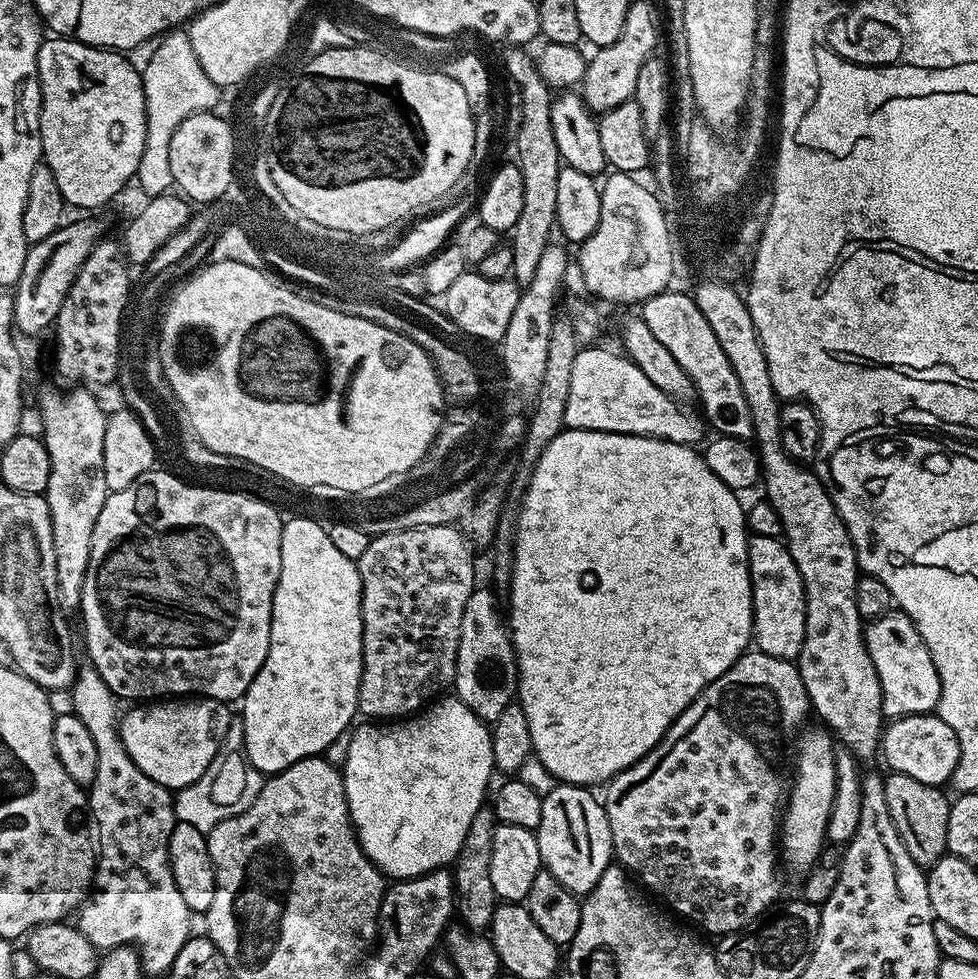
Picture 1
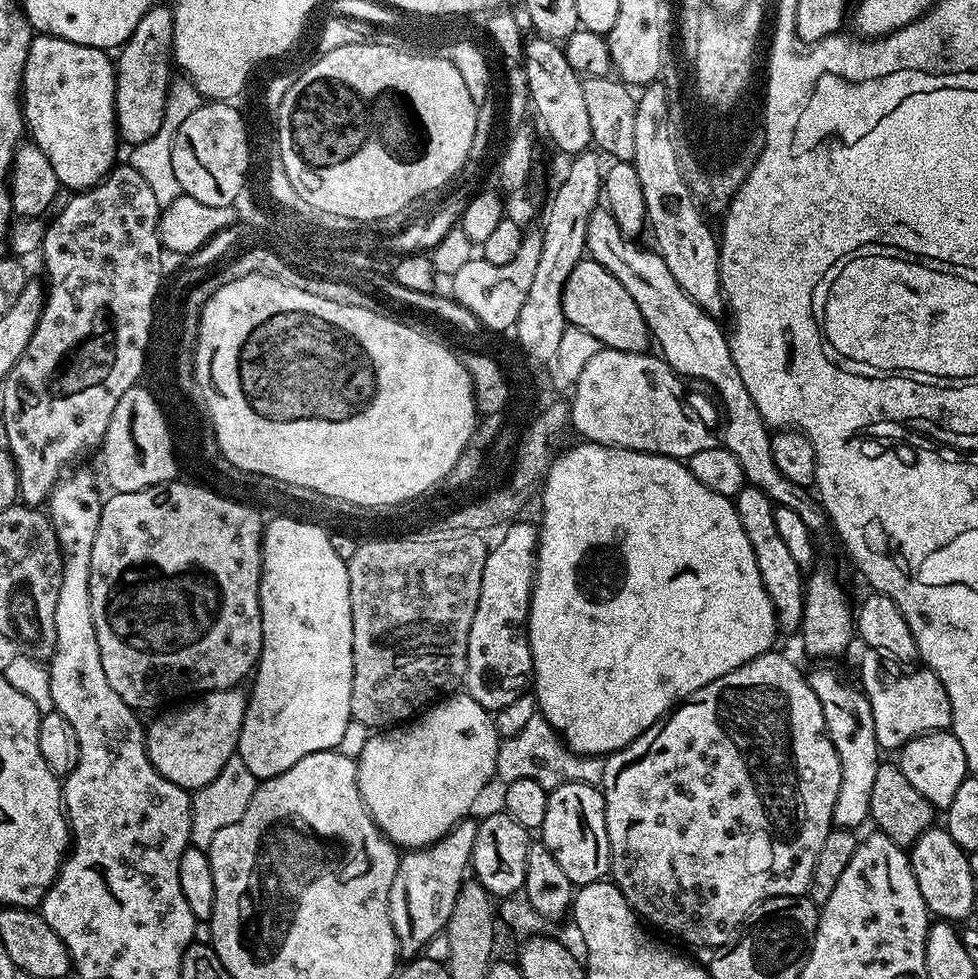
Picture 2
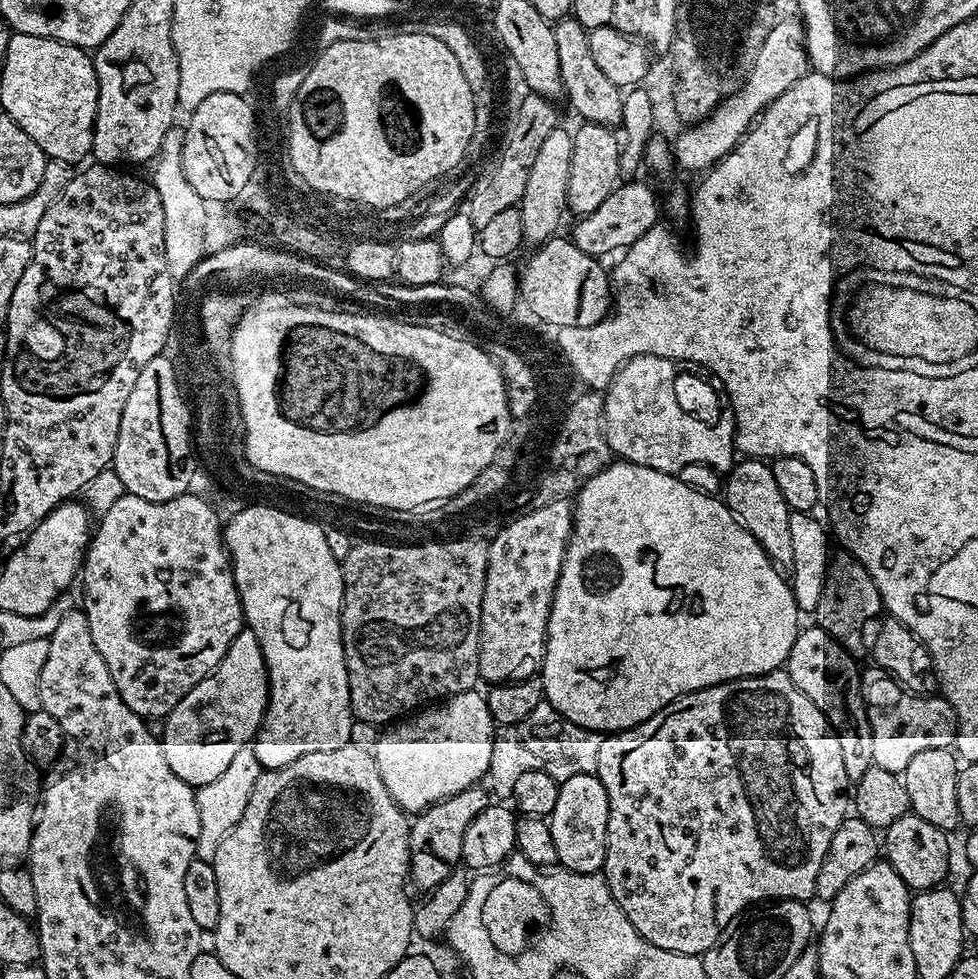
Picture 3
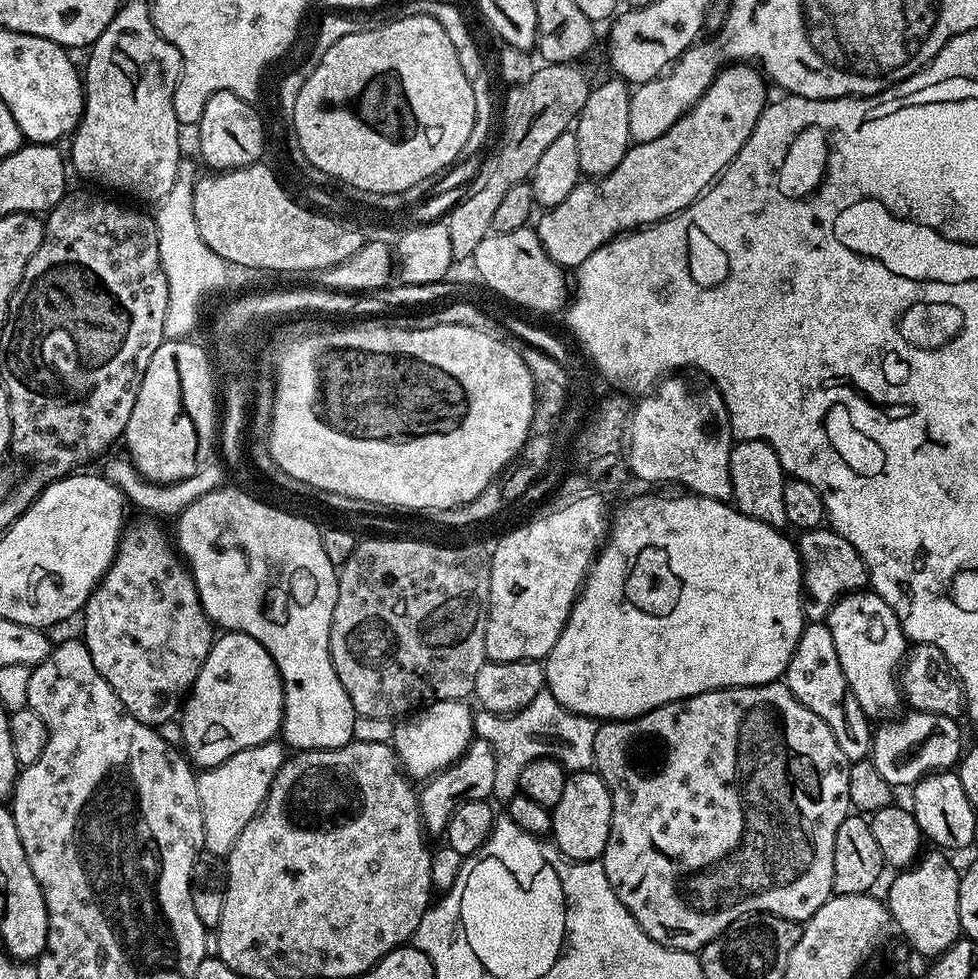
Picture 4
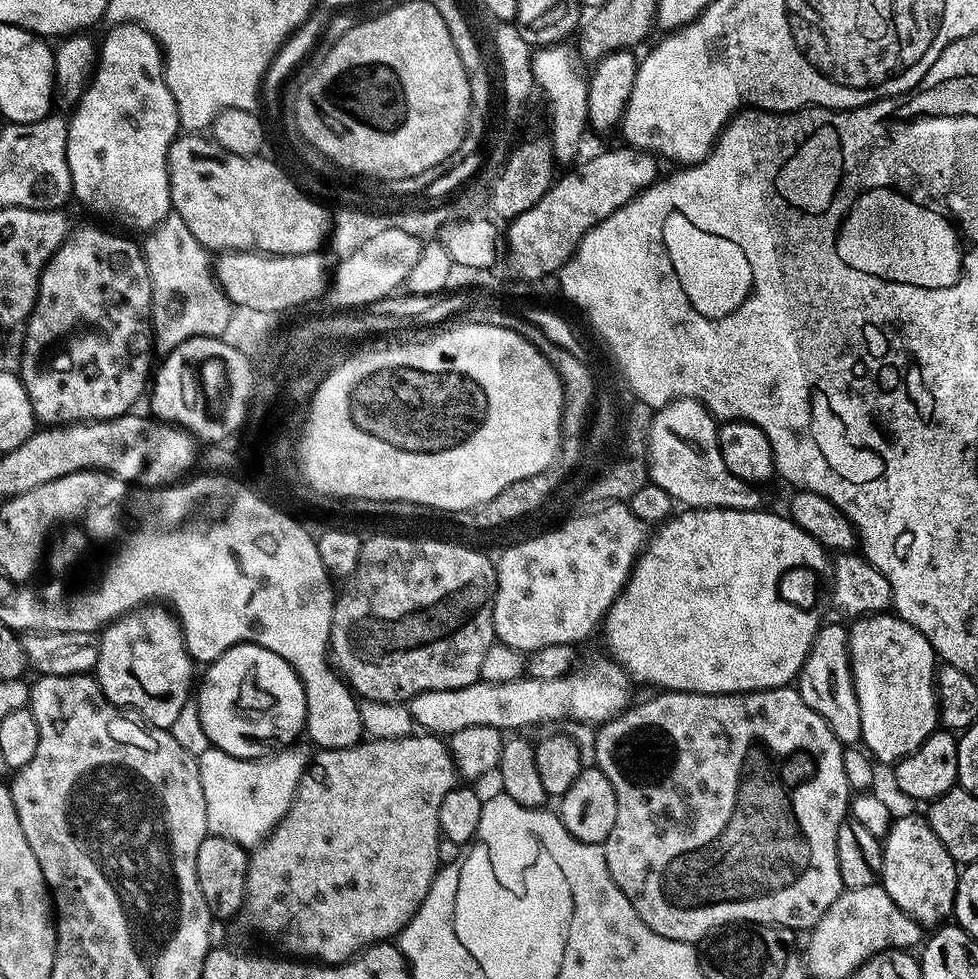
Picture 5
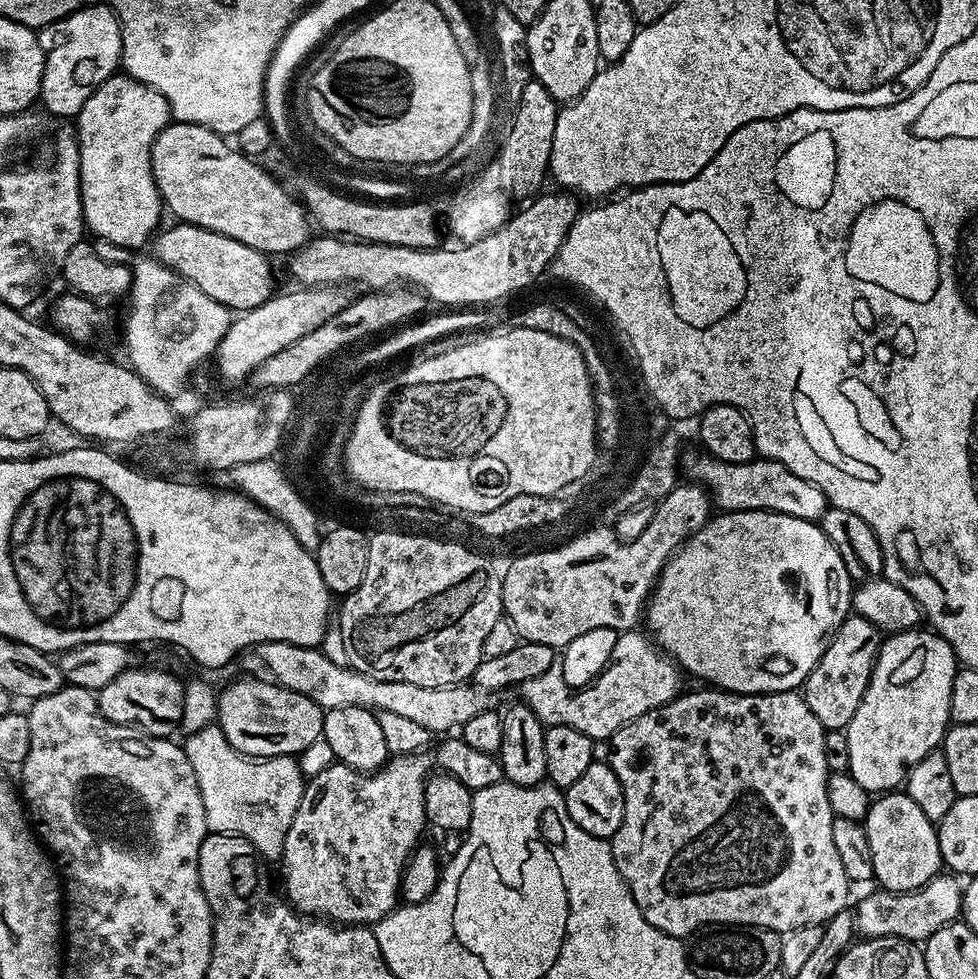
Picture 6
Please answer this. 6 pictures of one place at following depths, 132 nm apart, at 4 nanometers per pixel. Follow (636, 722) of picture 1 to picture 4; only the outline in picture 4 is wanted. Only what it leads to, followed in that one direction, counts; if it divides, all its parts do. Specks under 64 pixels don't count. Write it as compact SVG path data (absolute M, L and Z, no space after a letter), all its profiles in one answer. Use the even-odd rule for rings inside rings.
M661 494L655 496L636 496L633 500L628 500L620 509L615 509L614 515L610 520L607 537L602 547L597 551L592 566L588 570L588 575L581 587L580 595L572 604L572 609L568 615L566 626L562 630L562 634L558 634L558 642L554 642L554 646L550 650L550 654L543 661L544 678L546 681L547 691L554 694L554 698L558 698L558 702L562 702L562 706L566 706L572 712L577 712L583 716L591 716L597 722L607 722L610 720L633 720L636 716L646 714L650 710L654 710L658 706L666 706L675 700L685 700L694 694L702 694L709 692L715 688L741 688L742 686L754 686L755 684L771 684L779 681L785 670L788 668L790 658L794 654L794 650L800 641L800 635L805 626L804 605L802 603L802 577L800 574L800 556L796 553L796 545L790 539L784 537L785 533L778 528L766 526L766 522L758 522L754 518L750 518L746 514L742 514L731 503L715 500L714 498L706 498L705 496L697 496L695 494L685 494L680 498L668 498Z

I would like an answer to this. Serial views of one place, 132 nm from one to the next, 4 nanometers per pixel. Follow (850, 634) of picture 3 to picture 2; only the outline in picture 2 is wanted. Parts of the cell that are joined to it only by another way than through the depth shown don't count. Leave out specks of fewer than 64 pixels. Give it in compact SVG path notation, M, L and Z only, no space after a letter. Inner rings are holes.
M598 206L590 214L586 226L587 255L598 261L610 274L614 274L614 278L626 286L626 294L638 302L638 310L642 310L642 318L646 318L651 339L660 343L659 355L676 371L677 376L693 376L716 395L720 403L719 443L730 454L734 454L744 471L745 481L751 487L762 490L776 504L790 506L790 510L802 517L802 522L806 522L813 534L820 534L830 524L824 505L809 489L798 486L798 482L790 482L790 478L786 478L786 474L782 474L782 470L778 470L778 465L774 463L772 432L769 425L765 424L758 406L754 406L754 398L750 398L742 382L742 374L738 374L725 329L723 332L716 325L719 324L717 317L703 312L689 298L686 290L674 282L674 274L670 274L659 252L651 247L639 248L635 242L619 228L607 207Z

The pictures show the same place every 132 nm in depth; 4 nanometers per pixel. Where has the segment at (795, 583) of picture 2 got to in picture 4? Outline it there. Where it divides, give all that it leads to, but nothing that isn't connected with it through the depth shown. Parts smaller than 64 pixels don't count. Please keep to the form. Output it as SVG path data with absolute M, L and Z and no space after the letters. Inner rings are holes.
M741 440L733 443L728 465L732 483L731 503L734 507L758 522L766 522L766 526L787 529L789 522L782 499L786 473L782 462L778 462L776 451L764 440Z

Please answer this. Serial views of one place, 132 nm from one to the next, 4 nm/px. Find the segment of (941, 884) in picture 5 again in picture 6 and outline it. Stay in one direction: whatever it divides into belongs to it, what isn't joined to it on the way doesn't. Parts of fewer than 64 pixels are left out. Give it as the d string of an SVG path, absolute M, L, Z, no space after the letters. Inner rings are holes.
M893 790L877 795L868 805L868 813L862 821L866 830L866 838L870 841L870 855L874 858L874 880L885 892L913 892L934 877L941 875L944 859L938 846L937 825L908 796L907 791Z

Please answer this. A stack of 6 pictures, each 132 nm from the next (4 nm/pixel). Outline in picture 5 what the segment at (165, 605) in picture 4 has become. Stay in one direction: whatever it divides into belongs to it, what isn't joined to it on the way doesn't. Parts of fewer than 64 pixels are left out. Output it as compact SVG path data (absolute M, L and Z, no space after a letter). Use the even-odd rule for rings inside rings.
M138 606L107 624L99 638L94 675L102 694L106 694L111 704L131 710L151 727L171 729L171 724L183 714L184 707L187 704L189 707L194 692L194 661L188 653L179 620L167 607Z

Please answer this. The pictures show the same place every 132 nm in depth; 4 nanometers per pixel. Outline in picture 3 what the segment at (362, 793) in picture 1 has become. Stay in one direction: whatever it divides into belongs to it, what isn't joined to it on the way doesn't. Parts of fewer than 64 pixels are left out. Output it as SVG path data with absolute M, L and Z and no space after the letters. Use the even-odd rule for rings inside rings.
M476 690L463 692L457 696L447 697L435 706L425 707L388 730L393 732L388 732L385 736L383 733L377 739L374 755L378 774L382 774L386 790L390 790L390 798L394 798L394 802L404 809L405 813L415 814L426 810L431 804L437 804L438 801L450 798L462 790L477 787L487 777L494 721L488 709L487 699L478 693Z

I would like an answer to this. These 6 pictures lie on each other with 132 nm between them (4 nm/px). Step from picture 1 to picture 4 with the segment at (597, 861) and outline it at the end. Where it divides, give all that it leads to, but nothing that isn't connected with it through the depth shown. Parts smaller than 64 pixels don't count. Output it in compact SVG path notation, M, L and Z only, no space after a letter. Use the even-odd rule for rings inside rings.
M589 770L569 775L558 806L551 809L551 839L569 860L600 860L606 850L612 821L612 799L599 772Z

